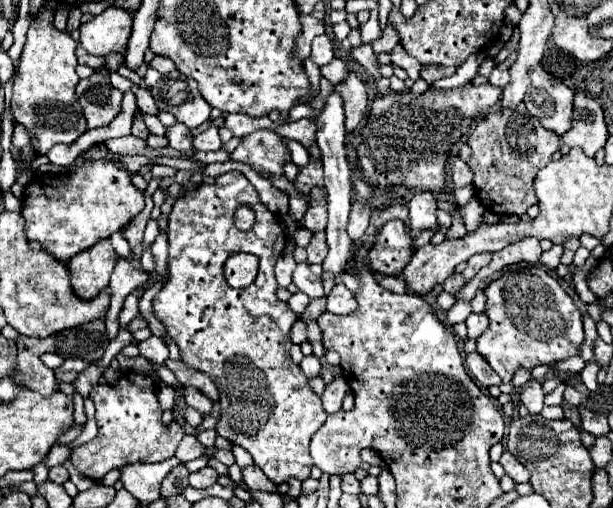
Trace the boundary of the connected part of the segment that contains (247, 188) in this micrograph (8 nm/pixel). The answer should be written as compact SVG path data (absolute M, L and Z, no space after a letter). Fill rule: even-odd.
M237 170L233 172L225 172L221 176L215 178L213 184L201 184L197 190L188 193L188 195L179 198L175 204L173 204L173 210L169 214L169 226L167 226L167 232L169 232L169 274L167 274L167 280L163 282L157 298L153 300L153 314L155 318L167 328L167 334L173 338L173 342L179 346L179 352L181 352L181 360L189 366L189 368L195 368L199 372L205 372L217 386L217 390L221 392L221 418L219 418L219 424L217 424L217 434L223 436L223 438L229 438L233 444L237 446L243 446L251 456L253 456L253 462L275 482L275 484L281 484L281 482L287 482L291 476L299 478L299 480L305 480L309 478L309 472L313 468L313 460L309 456L309 440L311 440L311 434L325 422L327 418L327 412L323 410L321 406L321 400L319 396L311 390L309 386L309 380L303 376L301 368L297 364L291 362L291 356L289 356L289 348L291 348L291 338L289 338L289 332L291 332L291 326L295 324L295 320L299 320L299 316L289 308L287 302L281 302L275 294L277 290L277 280L275 280L275 274L273 274L273 266L275 266L275 260L281 256L281 252L285 250L287 246L287 234L285 234L285 228L281 226L281 222L277 220L277 216L261 204L259 200L259 194L255 190L255 186ZM239 204L251 204L253 210L255 210L255 216L257 216L257 222L255 222L255 228L253 230L247 230L247 232L241 232L235 228L233 224L233 212ZM235 252L249 252L249 254L255 254L259 258L259 274L255 278L255 284L243 288L243 290L235 290L231 288L227 282L225 282L225 276L223 276L223 264L225 260L235 254Z

